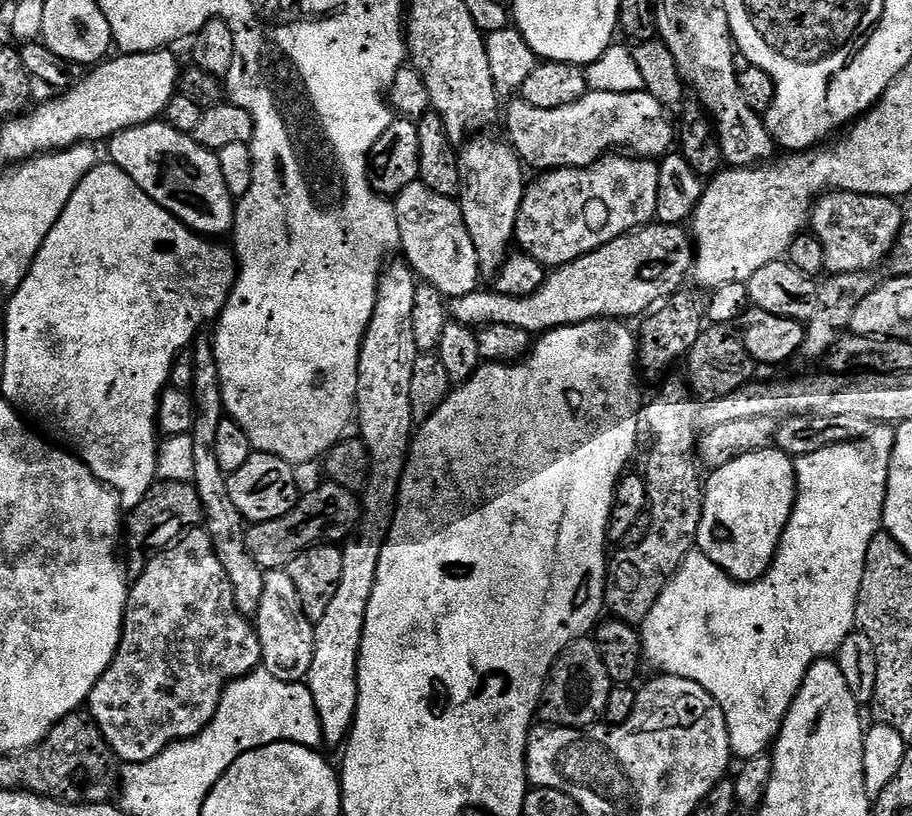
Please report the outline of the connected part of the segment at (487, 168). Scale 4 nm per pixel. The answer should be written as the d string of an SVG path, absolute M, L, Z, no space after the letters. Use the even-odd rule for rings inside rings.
M480 134L469 139L459 153L458 203L466 230L470 230L470 242L474 242L474 254L478 254L480 275L495 278L510 255L508 243L511 245L516 235L516 223L526 187L526 168L511 143L503 140L503 144L488 135Z

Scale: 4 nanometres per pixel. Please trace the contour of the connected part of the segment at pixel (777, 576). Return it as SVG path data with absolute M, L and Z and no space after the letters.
M876 426L873 427L870 435L861 440L826 446L822 450L814 450L814 454L795 457L796 501L767 574L761 576L759 580L751 582L733 580L717 564L710 562L710 558L706 558L704 552L694 550L690 554L686 554L682 566L678 566L678 570L670 578L666 590L662 590L662 594L658 594L658 602L654 602L654 610L650 610L650 614L646 614L642 625L643 655L648 660L656 660L657 673L686 678L690 682L702 686L702 690L706 690L714 698L714 702L718 702L718 706L726 718L732 755L737 761L743 762L755 756L765 755L775 745L776 737L780 734L780 727L784 725L786 714L790 710L810 666L819 660L835 657L842 642L857 627L858 590L862 586L862 574L866 566L866 550L870 550L870 542L875 538L877 532L881 531L884 523L884 499L888 489L888 471L895 437L895 427Z

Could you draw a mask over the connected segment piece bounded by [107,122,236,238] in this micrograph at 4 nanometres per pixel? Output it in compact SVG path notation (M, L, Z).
M153 122L128 128L113 136L107 145L111 163L117 164L158 206L176 216L193 232L205 238L231 233L236 204L222 178L217 153L204 148L192 136L174 130L169 124Z

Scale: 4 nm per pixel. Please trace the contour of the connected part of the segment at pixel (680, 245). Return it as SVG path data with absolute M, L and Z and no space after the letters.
M653 222L635 228L625 236L614 238L598 250L579 256L577 260L563 264L561 268L551 269L545 275L544 285L529 296L511 296L495 290L477 290L465 296L453 296L450 300L450 316L453 321L475 330L483 328L486 324L502 324L518 326L518 330L526 330L530 334L553 332L555 328L569 328L587 320L628 318L624 316L640 318L689 283L695 262L694 241L687 227Z

